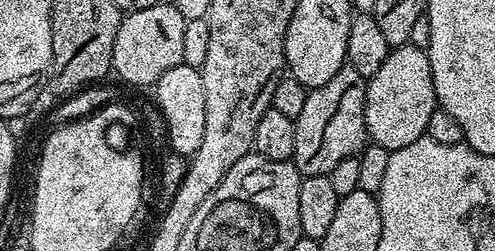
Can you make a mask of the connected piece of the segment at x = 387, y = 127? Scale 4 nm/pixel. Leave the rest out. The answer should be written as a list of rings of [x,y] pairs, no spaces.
[[[413,45],[393,48],[388,53],[384,65],[376,69],[376,73],[366,84],[366,134],[369,142],[379,143],[390,152],[404,149],[404,145],[412,145],[412,141],[426,134],[428,117],[432,117],[435,109],[436,100],[429,54],[423,48]]]

